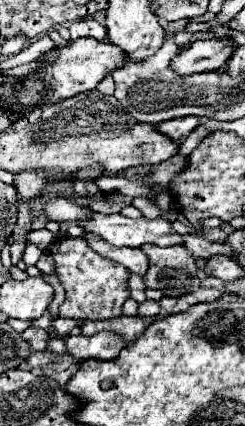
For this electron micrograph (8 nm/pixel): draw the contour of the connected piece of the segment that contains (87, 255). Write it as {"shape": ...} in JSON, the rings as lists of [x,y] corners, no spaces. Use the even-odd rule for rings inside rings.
{"shape":[[[57,239],[49,251],[53,255],[55,273],[65,289],[65,301],[59,307],[59,317],[103,321],[121,315],[121,307],[129,297],[129,269],[97,255],[83,239]]]}

